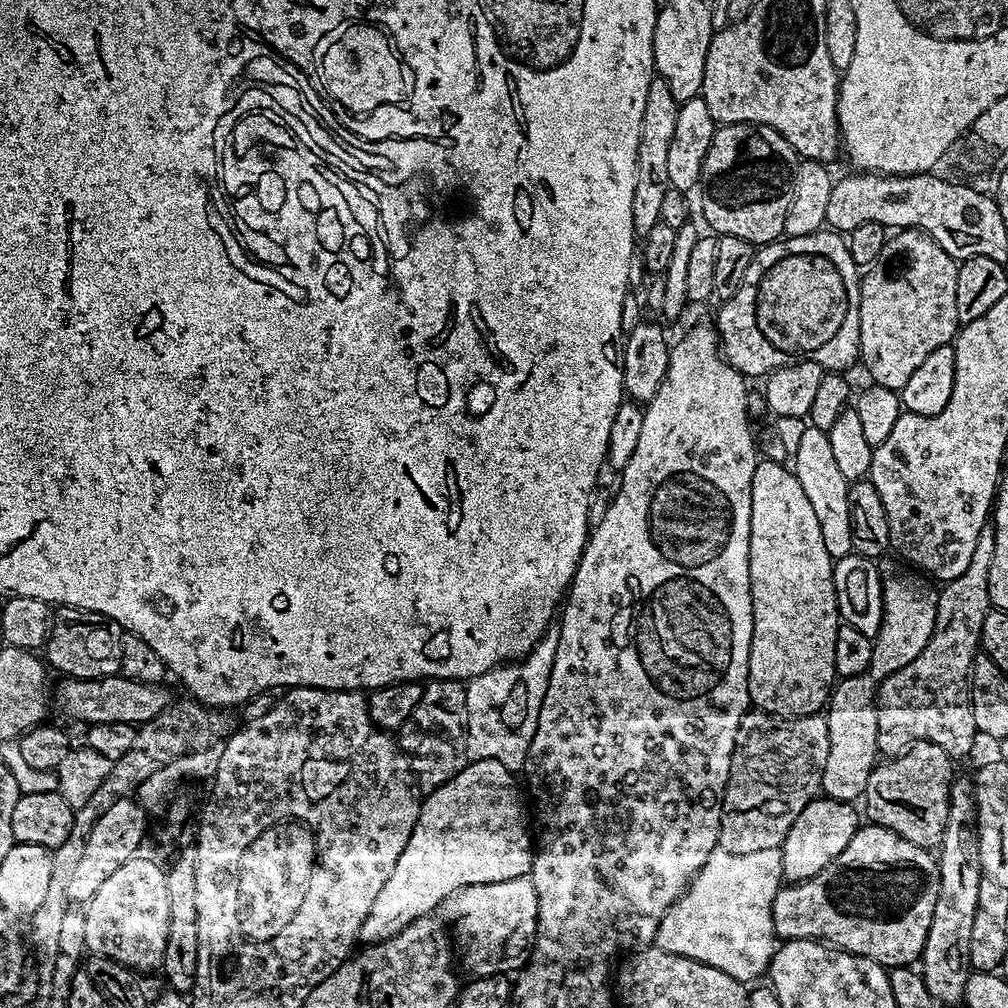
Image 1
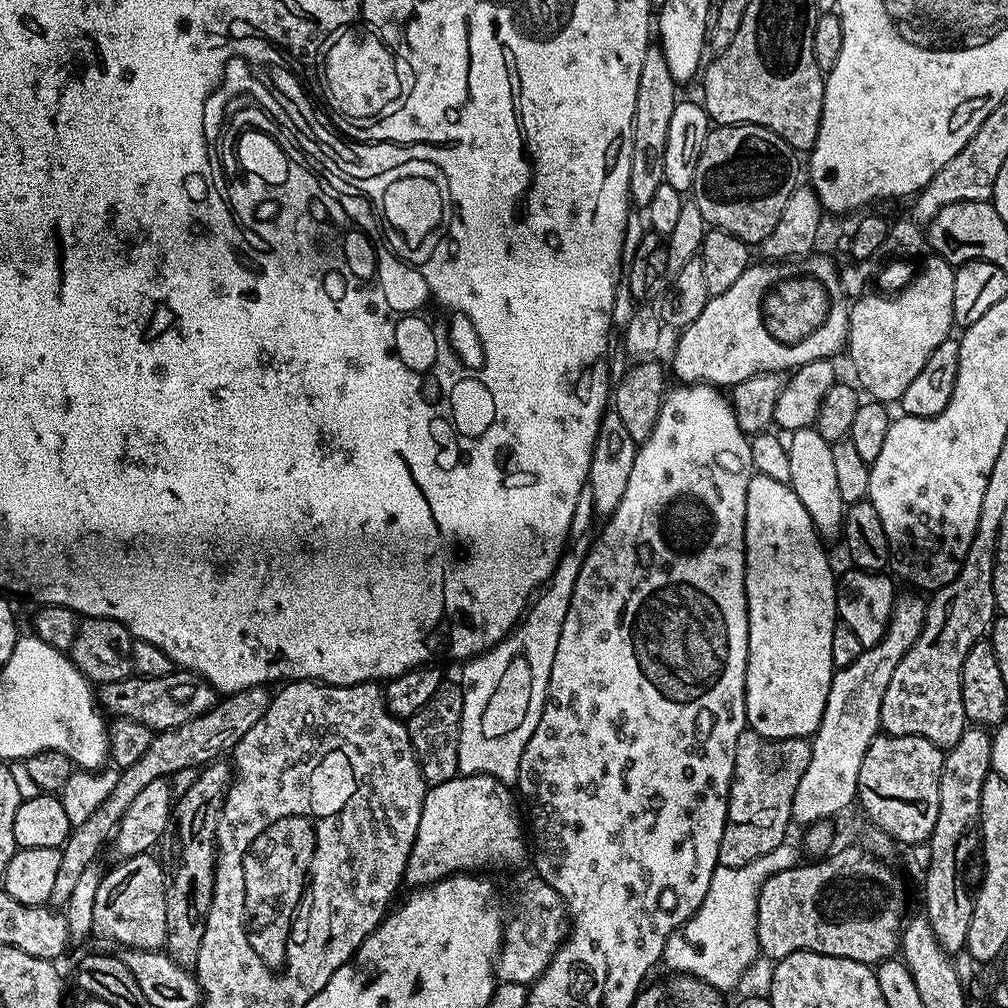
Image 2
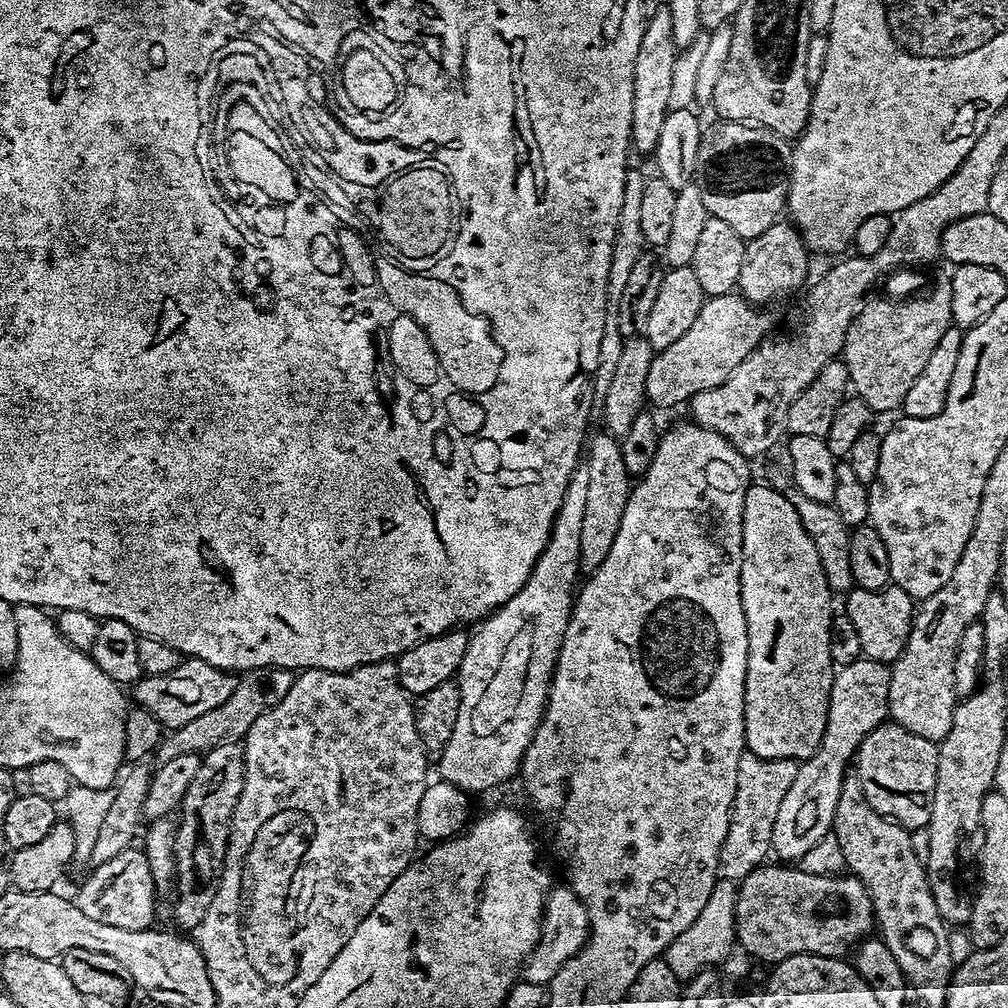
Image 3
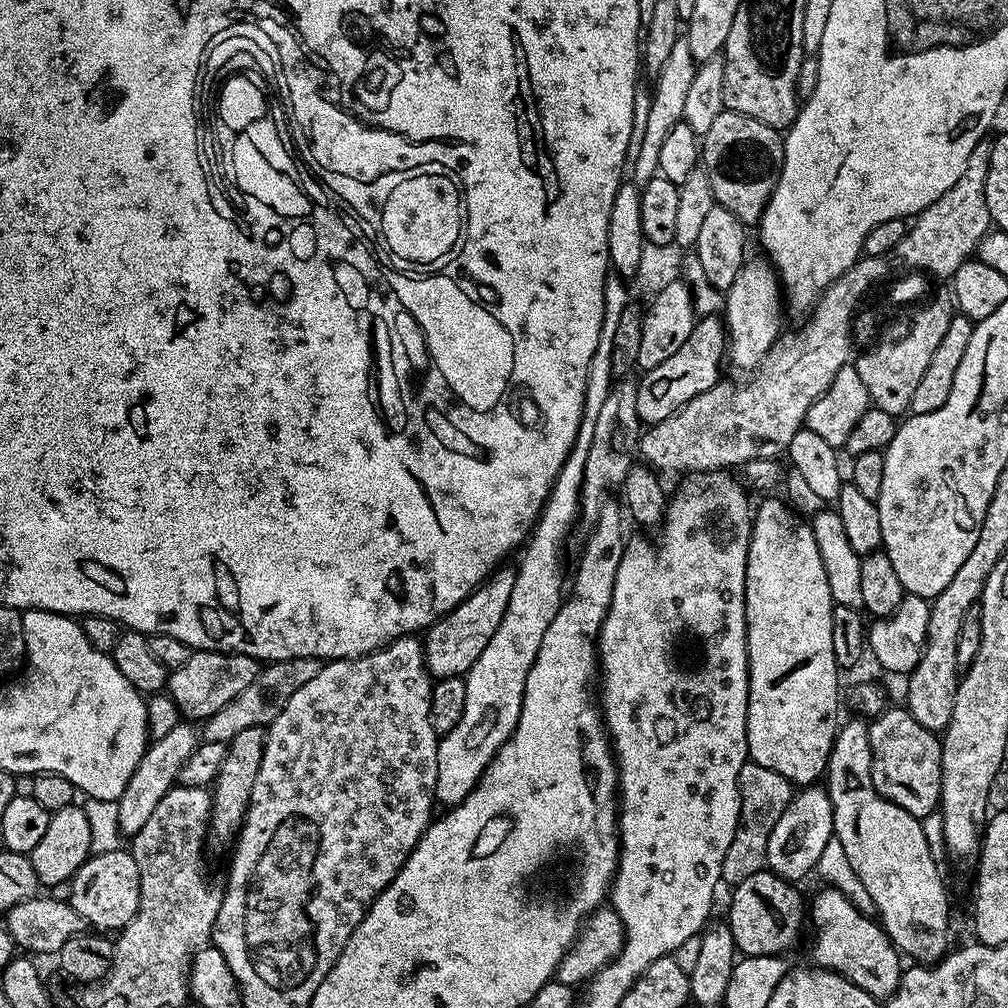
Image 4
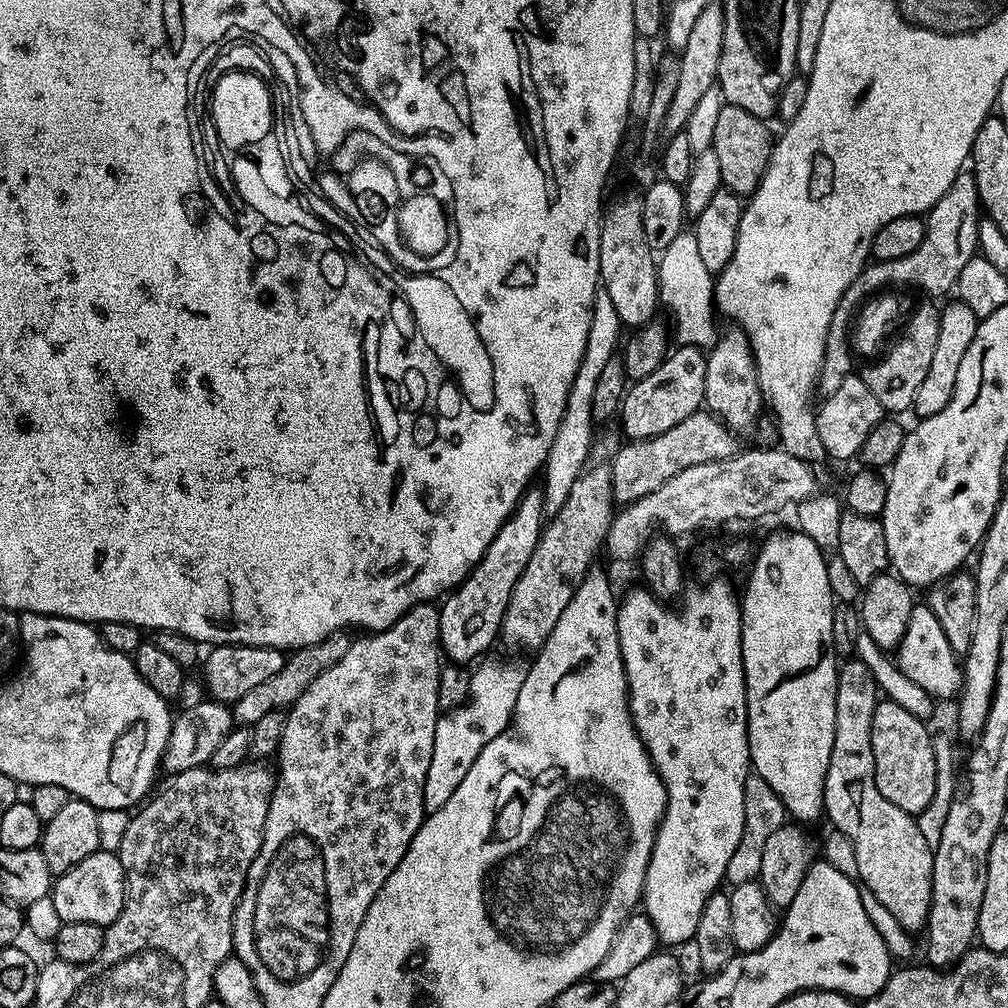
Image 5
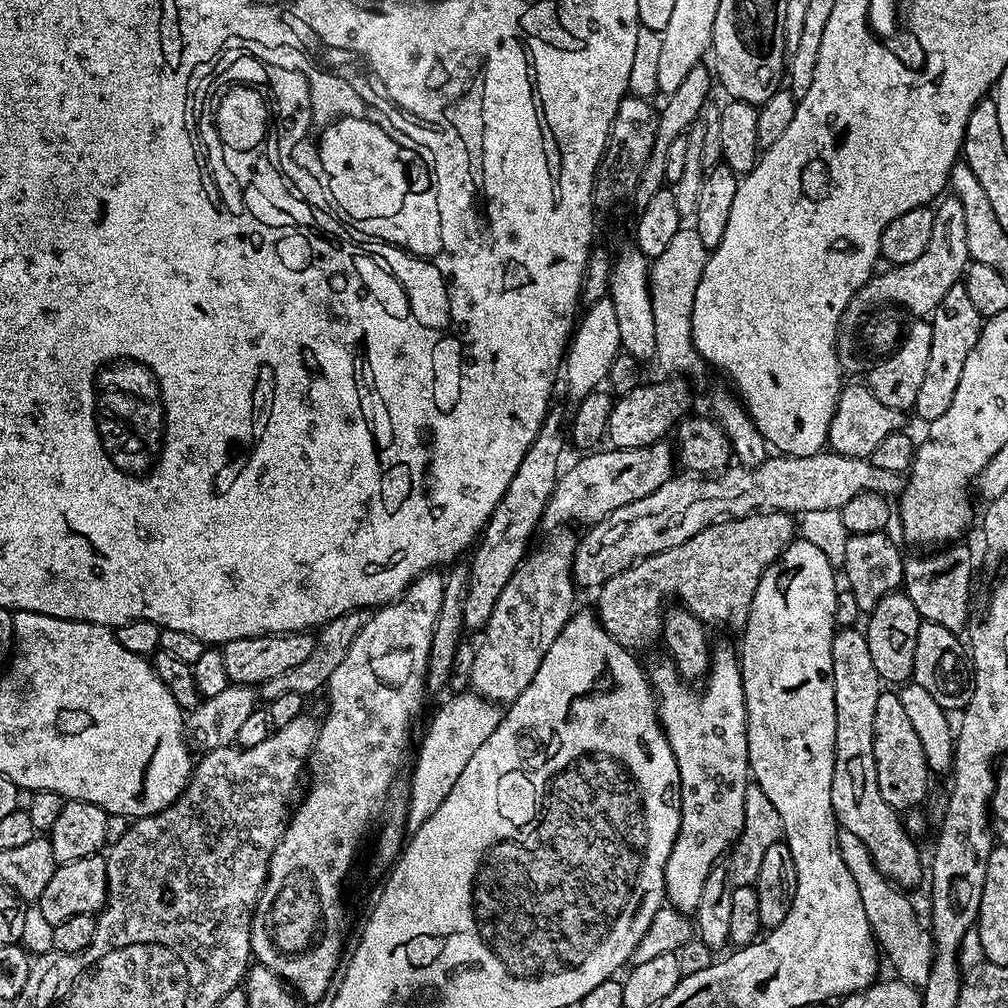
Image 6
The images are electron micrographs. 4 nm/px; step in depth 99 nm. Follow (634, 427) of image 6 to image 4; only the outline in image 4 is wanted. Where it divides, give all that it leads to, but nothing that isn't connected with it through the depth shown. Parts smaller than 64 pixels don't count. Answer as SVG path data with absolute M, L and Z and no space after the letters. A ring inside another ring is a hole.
M719 315L695 321L690 338L666 362L645 371L638 380L638 414L651 426L685 408L694 397L710 390L721 379L720 363L726 360L726 325Z

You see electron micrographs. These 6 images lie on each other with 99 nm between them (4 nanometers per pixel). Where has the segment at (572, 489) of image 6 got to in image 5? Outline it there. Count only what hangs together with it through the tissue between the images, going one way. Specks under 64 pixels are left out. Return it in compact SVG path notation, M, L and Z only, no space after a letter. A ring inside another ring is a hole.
M701 410L690 414L690 418L682 418L678 426L670 426L666 434L621 443L611 462L613 497L621 505L627 506L646 494L654 494L658 486L670 482L674 474L682 474L682 470L690 470L690 466L702 466L702 462L725 460L736 455L738 451L736 440L738 440L737 433L731 432L711 412Z

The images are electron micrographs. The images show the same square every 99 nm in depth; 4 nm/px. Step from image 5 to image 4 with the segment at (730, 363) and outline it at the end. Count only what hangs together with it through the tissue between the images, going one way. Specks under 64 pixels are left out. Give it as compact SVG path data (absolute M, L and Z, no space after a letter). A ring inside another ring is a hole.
M749 259L742 266L734 286L726 290L722 319L726 325L726 360L741 368L744 374L751 373L766 358L778 337L780 328L780 300L782 304L782 281L767 259Z

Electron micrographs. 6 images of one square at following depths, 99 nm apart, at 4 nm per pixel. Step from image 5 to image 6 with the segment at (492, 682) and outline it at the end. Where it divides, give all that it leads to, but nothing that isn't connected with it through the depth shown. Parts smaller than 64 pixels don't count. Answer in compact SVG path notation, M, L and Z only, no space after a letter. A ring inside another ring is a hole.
M465 690L451 697L432 716L428 724L428 733L420 744L420 753L415 753L414 763L410 768L410 791L408 793L408 815L406 824L415 830L446 802L446 794L454 790L454 782L458 782L458 774L466 770L466 762L474 758L474 753L494 730L498 730L502 708L499 703L477 696L471 690Z

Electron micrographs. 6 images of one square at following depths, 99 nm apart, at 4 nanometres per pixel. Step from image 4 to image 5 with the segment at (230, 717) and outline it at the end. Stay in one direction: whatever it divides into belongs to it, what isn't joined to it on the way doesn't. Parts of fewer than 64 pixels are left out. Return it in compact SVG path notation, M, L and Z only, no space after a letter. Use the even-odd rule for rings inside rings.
M342 631L328 636L314 646L295 649L285 659L282 670L278 670L278 674L274 674L267 682L260 683L257 688L249 690L247 694L242 694L242 698L238 698L235 704L231 705L233 721L240 726L251 726L259 722L266 714L291 708L292 703L298 698L302 698L302 694L308 689L310 682L314 682L314 678L318 678L318 674L326 674L326 670L330 670L330 666L342 662L346 650L350 650L352 641L353 637L347 631Z

